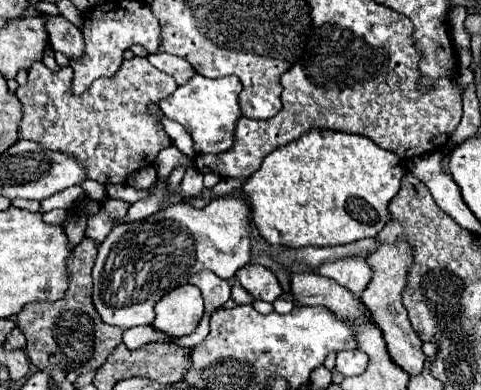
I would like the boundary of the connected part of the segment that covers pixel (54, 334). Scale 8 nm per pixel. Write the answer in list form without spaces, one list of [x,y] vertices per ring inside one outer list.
[[[83,238],[81,244],[75,246],[69,258],[69,290],[59,302],[39,302],[29,304],[17,316],[17,328],[27,336],[27,356],[31,364],[35,364],[41,372],[51,372],[53,368],[75,370],[77,374],[85,374],[97,370],[109,356],[111,350],[121,342],[123,330],[103,324],[99,314],[91,304],[91,268],[95,264],[99,242],[91,238]]]

